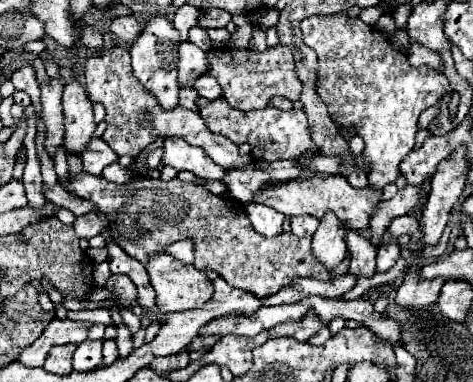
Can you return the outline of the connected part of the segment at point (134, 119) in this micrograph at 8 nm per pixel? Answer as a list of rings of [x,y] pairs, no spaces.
[[[113,46],[105,50],[99,56],[91,56],[85,62],[85,92],[91,102],[101,102],[107,112],[107,130],[103,134],[103,140],[119,154],[119,156],[131,156],[139,154],[145,146],[149,146],[157,138],[169,138],[169,136],[179,136],[187,140],[193,146],[199,146],[207,152],[207,156],[219,164],[225,170],[233,168],[247,168],[255,164],[255,160],[249,154],[241,154],[239,146],[235,146],[231,140],[211,132],[199,112],[185,110],[177,106],[171,110],[171,114],[163,114],[159,106],[155,106],[155,98],[135,82],[135,76],[131,74],[131,56],[123,46]]]

